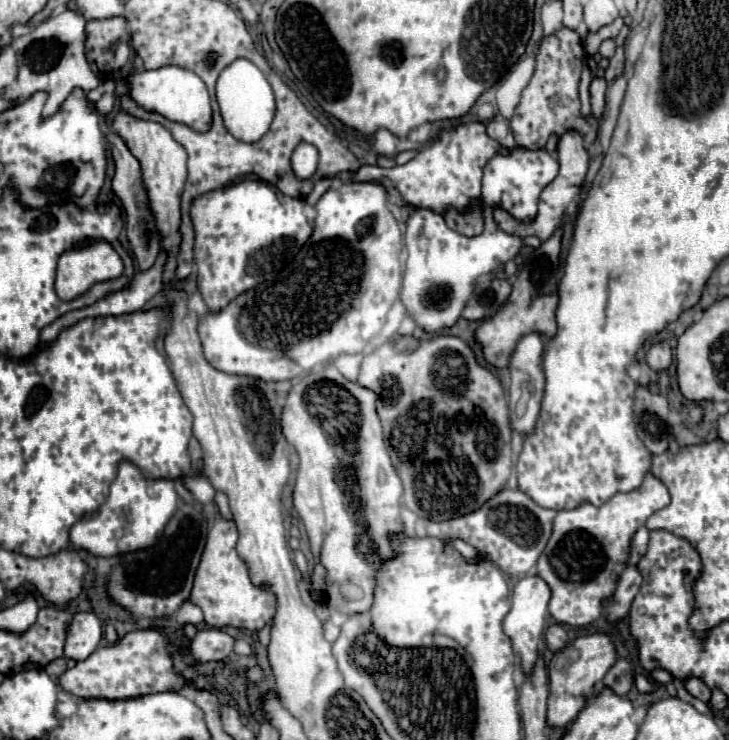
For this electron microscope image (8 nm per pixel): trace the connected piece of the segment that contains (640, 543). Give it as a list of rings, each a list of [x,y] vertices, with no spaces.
[[[640,527],[630,541],[630,557],[628,557],[628,565],[636,565],[640,561],[640,557],[646,553],[648,547],[648,529]]]

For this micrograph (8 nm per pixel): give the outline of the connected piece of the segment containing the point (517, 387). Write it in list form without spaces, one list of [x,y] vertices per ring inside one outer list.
[[[526,333],[512,351],[510,357],[510,425],[520,431],[524,437],[532,433],[534,423],[540,413],[540,401],[544,391],[544,373],[542,373],[542,351],[544,341],[540,333]]]

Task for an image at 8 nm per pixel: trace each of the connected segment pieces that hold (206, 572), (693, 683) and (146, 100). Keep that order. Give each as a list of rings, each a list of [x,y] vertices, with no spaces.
[[[212,503],[212,511],[214,519],[208,531],[206,549],[196,569],[190,601],[204,611],[204,621],[210,627],[238,627],[260,631],[276,613],[276,595],[268,587],[252,583],[246,561],[236,553],[236,523],[232,519],[224,519],[216,503]]]
[[[692,677],[692,679],[688,679],[688,681],[684,683],[684,687],[686,687],[686,691],[688,691],[690,695],[694,695],[696,699],[700,699],[700,701],[710,701],[710,689],[708,689],[700,679]]]
[[[162,67],[154,71],[133,72],[124,78],[130,89],[130,98],[146,109],[152,109],[167,119],[188,125],[198,133],[204,133],[212,127],[212,107],[210,95],[204,81],[182,67]]]

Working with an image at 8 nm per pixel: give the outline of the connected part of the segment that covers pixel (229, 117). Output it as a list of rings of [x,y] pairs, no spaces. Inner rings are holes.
[[[236,59],[232,65],[228,65],[216,83],[216,99],[220,105],[220,113],[224,119],[226,129],[240,141],[254,143],[270,129],[270,123],[276,113],[272,87],[268,85],[264,73],[248,59]]]

